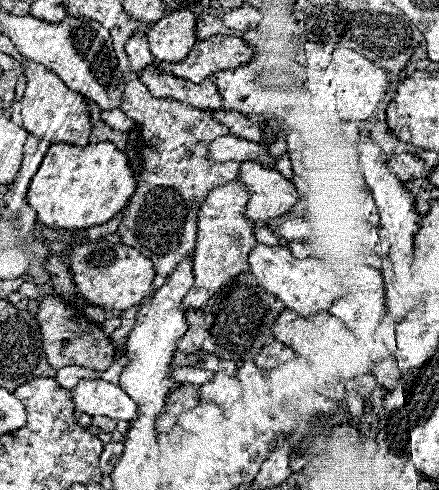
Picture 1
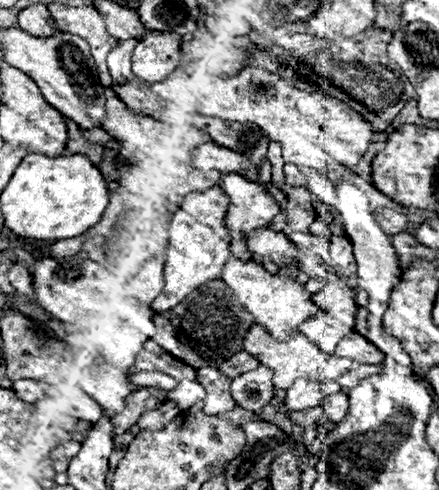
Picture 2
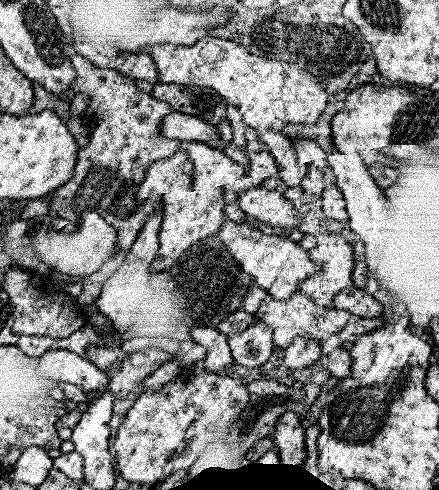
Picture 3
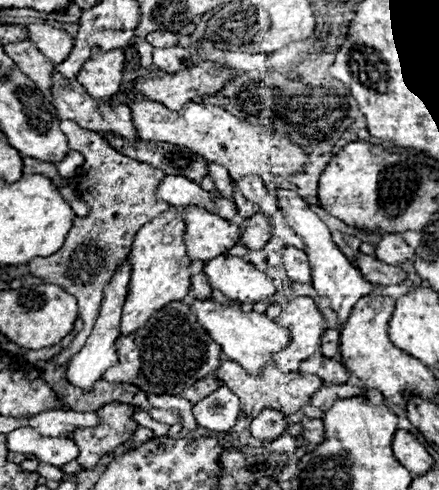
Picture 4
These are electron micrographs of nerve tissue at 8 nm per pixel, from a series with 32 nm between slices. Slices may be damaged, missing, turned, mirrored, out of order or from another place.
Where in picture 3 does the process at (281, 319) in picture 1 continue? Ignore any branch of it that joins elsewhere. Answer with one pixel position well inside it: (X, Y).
(299, 316)

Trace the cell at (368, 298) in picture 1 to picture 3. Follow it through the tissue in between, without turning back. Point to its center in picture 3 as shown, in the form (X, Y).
(335, 255)

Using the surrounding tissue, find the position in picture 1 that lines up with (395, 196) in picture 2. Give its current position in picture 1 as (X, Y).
(411, 143)

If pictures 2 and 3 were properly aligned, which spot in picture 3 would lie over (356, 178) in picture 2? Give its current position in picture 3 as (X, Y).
(317, 140)

